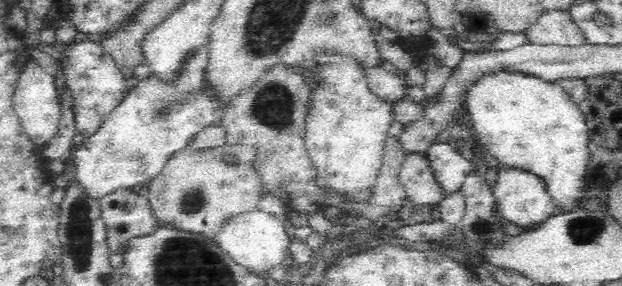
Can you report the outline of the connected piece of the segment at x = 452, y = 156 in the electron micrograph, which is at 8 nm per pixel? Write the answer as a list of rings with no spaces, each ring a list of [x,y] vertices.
[[[435,142],[424,155],[433,170],[434,178],[443,186],[445,195],[461,188],[467,174],[475,169],[467,158],[447,142]]]

